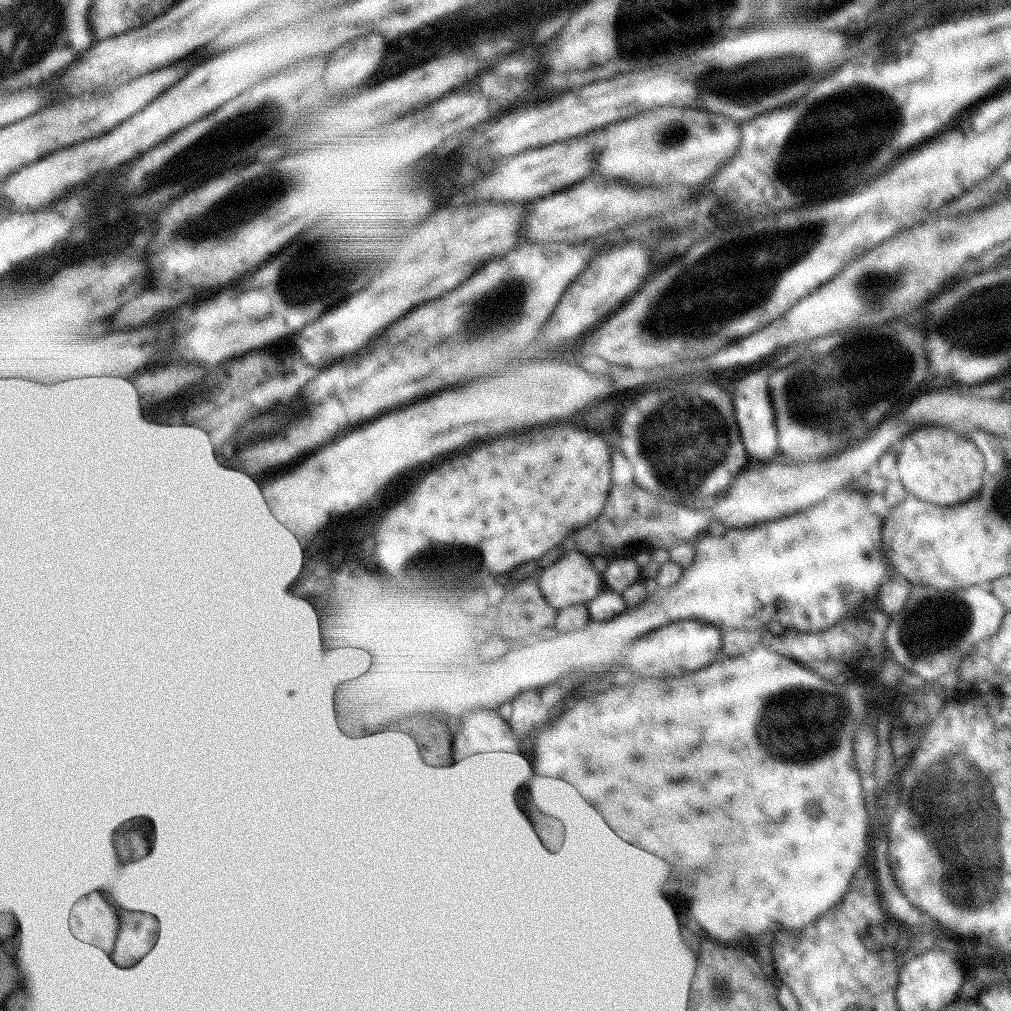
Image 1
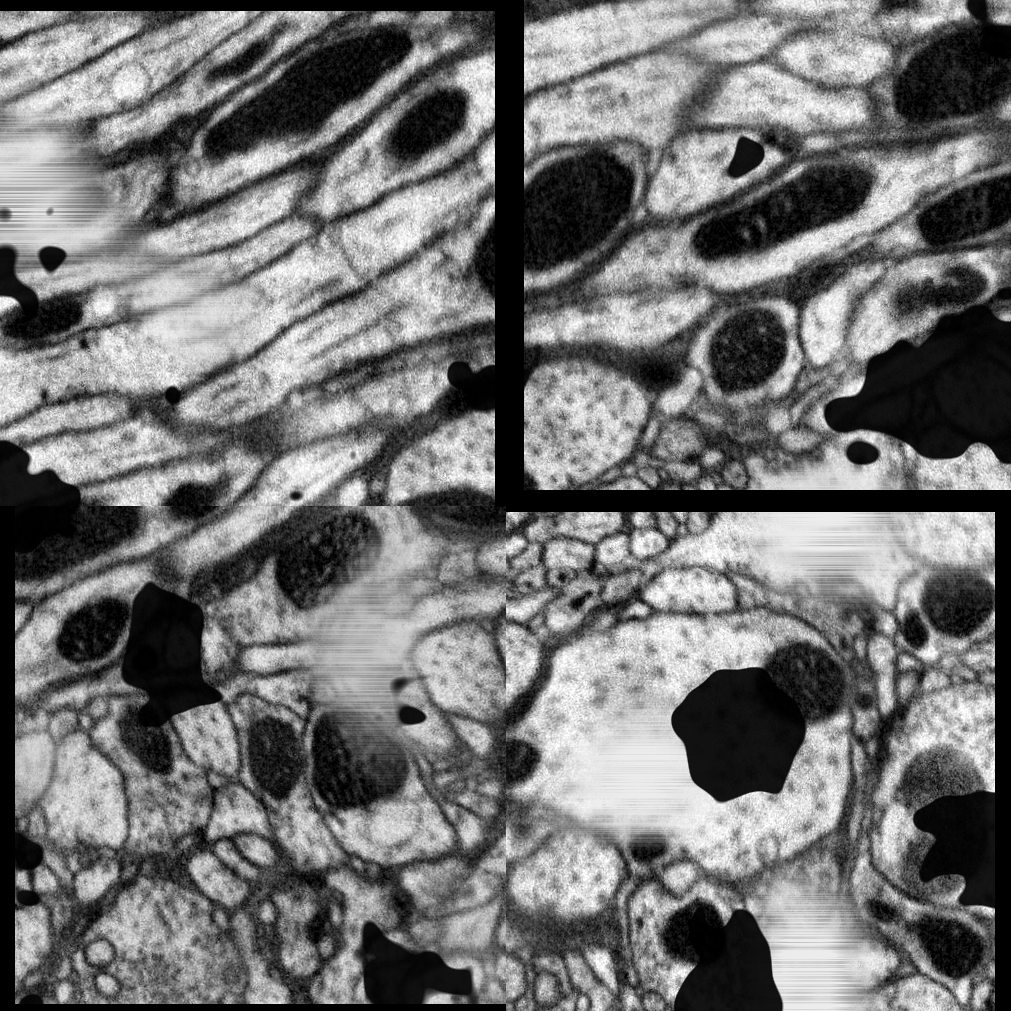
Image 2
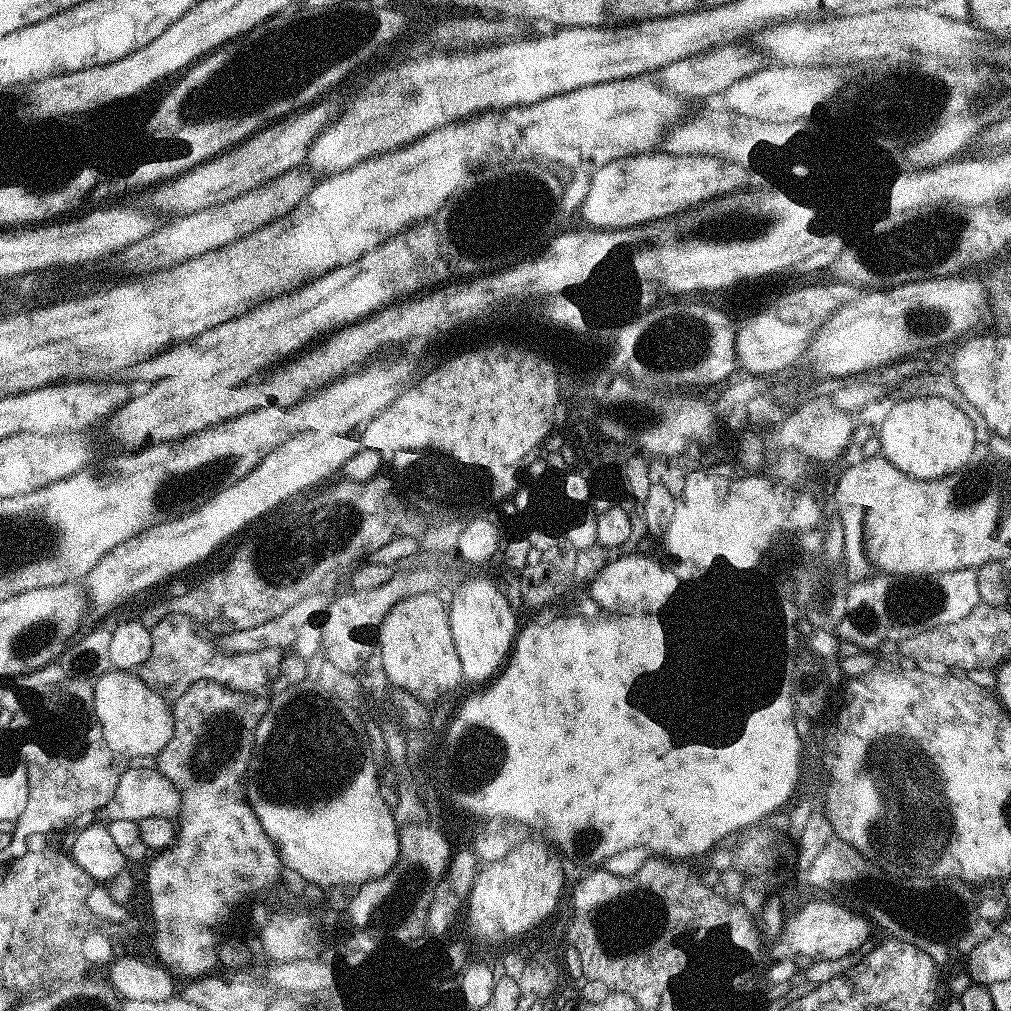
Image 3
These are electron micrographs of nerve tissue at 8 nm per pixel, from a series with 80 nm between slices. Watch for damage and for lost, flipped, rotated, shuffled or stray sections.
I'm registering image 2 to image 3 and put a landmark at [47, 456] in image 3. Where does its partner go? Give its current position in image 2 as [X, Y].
[87, 459]

